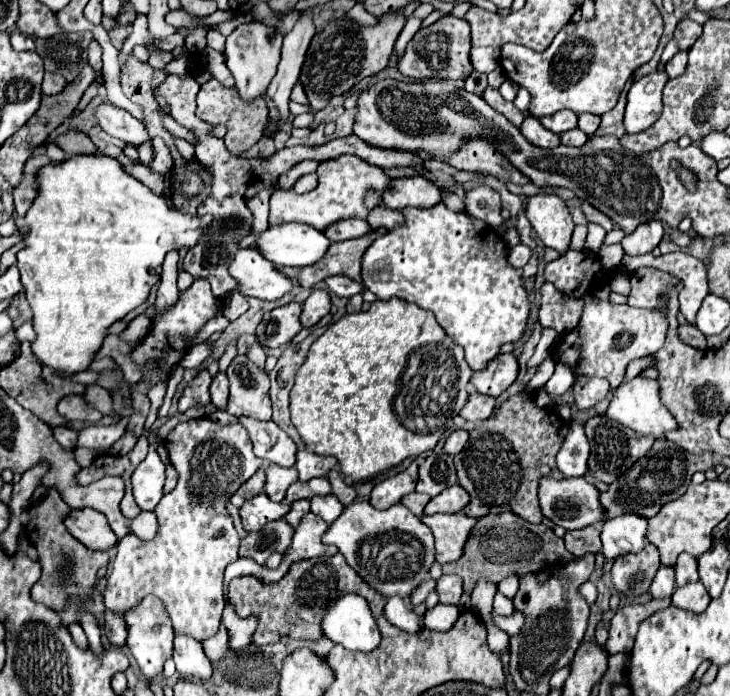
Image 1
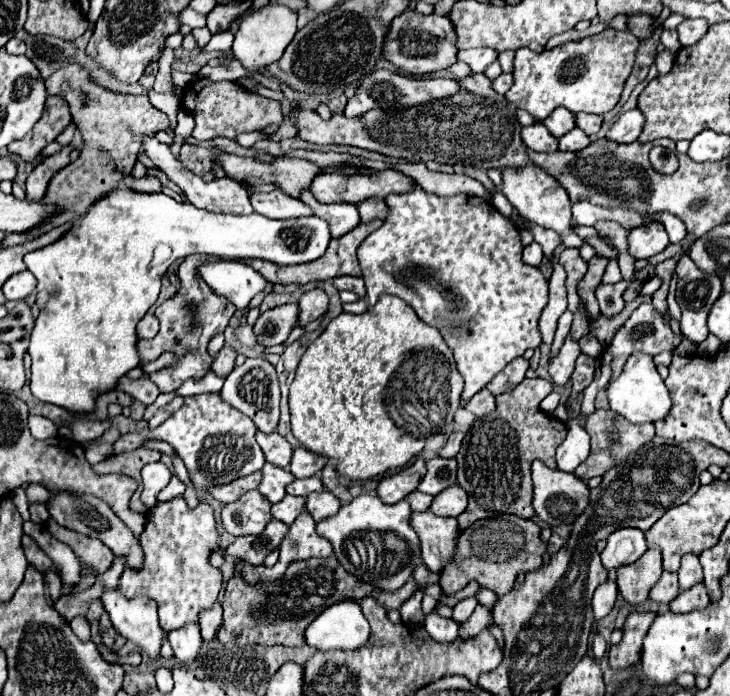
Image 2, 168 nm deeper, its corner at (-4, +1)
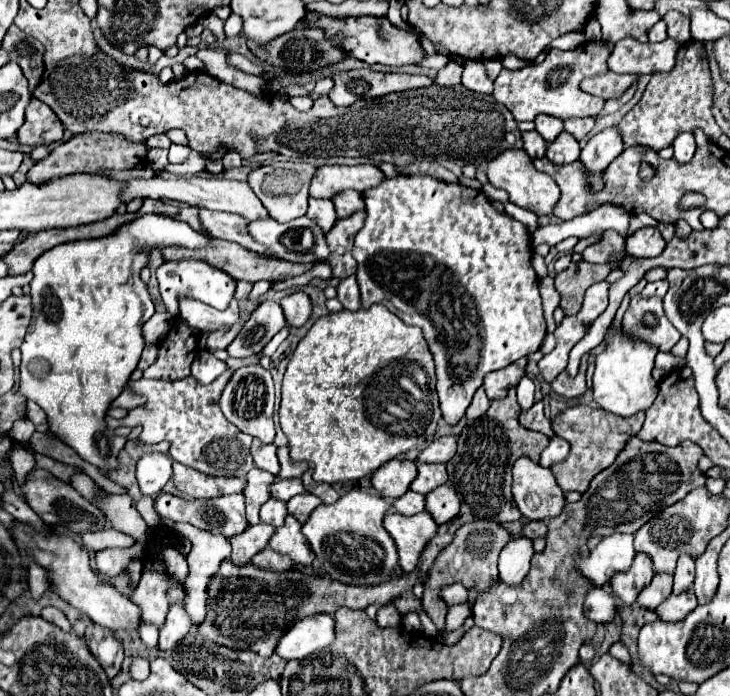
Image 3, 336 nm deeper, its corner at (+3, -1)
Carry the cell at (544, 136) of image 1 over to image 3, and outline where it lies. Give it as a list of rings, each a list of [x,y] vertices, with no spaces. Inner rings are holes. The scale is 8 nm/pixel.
[[[535,130],[523,132],[523,150],[529,154],[529,158],[543,158],[547,150],[547,142]]]

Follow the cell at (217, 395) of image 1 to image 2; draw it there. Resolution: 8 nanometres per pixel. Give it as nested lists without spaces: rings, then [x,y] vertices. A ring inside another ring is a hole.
[[[224,346],[218,354],[218,358],[212,362],[212,370],[216,372],[216,376],[226,378],[228,372],[234,368],[234,362],[236,362],[236,350],[230,346]]]

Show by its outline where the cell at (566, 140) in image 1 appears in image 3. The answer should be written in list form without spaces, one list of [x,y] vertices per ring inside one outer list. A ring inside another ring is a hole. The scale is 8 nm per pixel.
[[[561,132],[561,136],[547,146],[545,156],[553,164],[571,164],[579,158],[579,150],[581,150],[579,142],[573,136],[569,136],[567,132]]]

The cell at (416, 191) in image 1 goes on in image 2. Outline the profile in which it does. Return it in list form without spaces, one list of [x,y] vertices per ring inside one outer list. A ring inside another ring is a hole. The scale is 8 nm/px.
[[[380,170],[370,174],[354,174],[354,176],[342,176],[338,172],[316,176],[310,184],[310,192],[318,202],[352,202],[358,204],[368,198],[380,198],[384,200],[388,194],[406,194],[412,192],[416,182],[398,172],[398,170]]]

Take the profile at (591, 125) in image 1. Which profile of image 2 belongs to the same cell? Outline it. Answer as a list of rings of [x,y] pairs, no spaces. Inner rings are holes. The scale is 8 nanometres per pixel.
[[[576,114],[576,124],[578,128],[582,128],[588,136],[596,134],[600,128],[602,128],[602,116],[596,116],[596,114]]]

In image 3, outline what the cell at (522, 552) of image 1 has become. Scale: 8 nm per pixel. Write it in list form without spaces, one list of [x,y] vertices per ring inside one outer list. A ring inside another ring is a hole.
[[[489,520],[469,522],[457,530],[455,540],[437,556],[437,560],[429,568],[429,578],[425,582],[425,592],[421,596],[421,604],[423,604],[425,614],[433,620],[433,624],[439,632],[445,630],[445,614],[447,614],[445,602],[439,600],[439,588],[461,582],[463,586],[477,588],[481,592],[481,590],[485,590],[485,586],[491,586],[493,582],[497,582],[499,580],[497,558],[499,558],[501,548],[509,542],[509,538],[511,538],[509,532],[497,522],[489,522]]]

